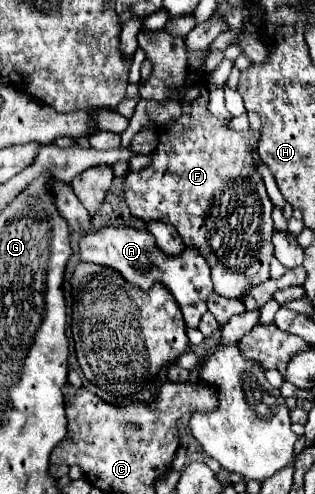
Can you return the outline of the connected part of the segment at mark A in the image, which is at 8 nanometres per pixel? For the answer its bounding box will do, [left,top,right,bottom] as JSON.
[80,226,214,328]

